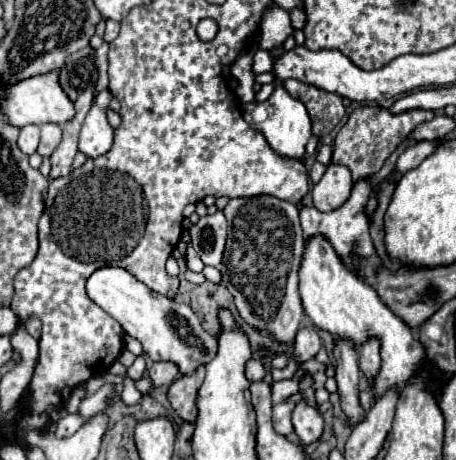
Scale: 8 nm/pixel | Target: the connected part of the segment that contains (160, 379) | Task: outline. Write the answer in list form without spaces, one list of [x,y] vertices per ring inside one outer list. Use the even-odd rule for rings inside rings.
[[[157,361],[149,369],[149,377],[151,377],[151,381],[153,381],[155,387],[169,385],[177,375],[179,375],[179,367],[177,365],[171,365],[169,361]]]

